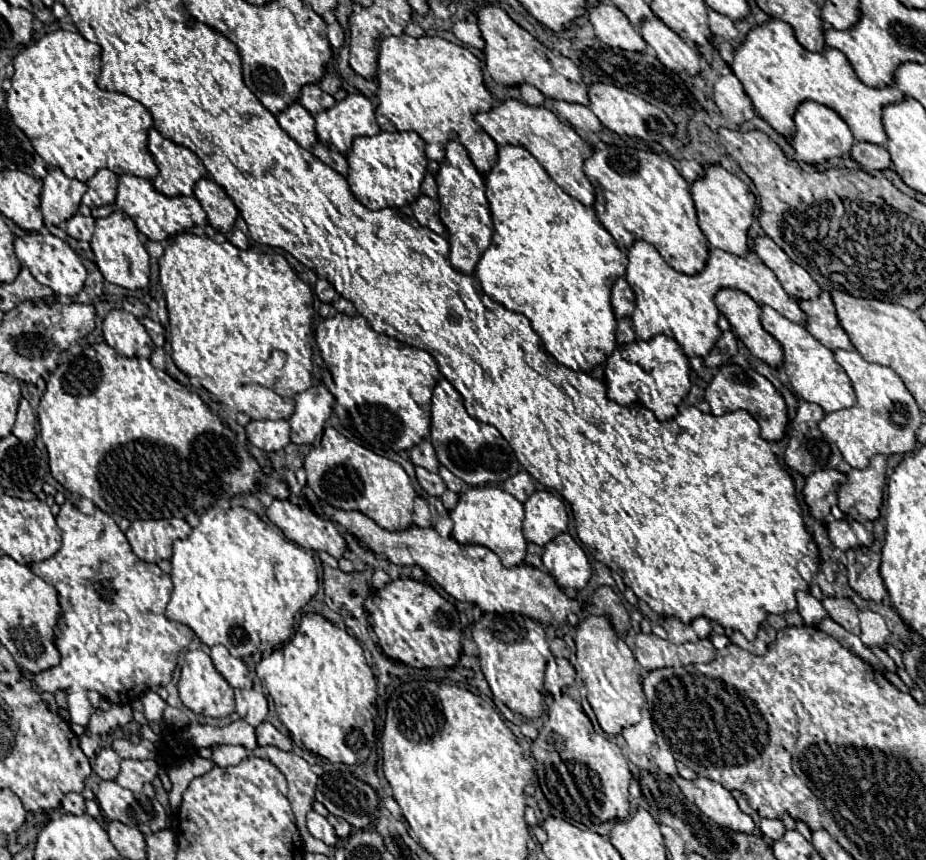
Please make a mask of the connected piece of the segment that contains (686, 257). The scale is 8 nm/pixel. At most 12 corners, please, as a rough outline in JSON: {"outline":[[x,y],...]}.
{"outline":[[653,152],[585,162],[595,214],[621,248],[653,244],[677,272],[709,242],[689,182]]}

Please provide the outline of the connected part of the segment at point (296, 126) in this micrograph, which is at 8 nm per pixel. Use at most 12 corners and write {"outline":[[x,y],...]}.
{"outline":[[299,102],[277,116],[305,150],[317,146],[315,118]]}

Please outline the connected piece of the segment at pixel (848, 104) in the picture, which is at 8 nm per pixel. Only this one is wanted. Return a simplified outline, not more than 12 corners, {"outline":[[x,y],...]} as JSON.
{"outline":[[781,20],[753,28],[731,70],[775,132],[805,100],[885,146],[895,86],[865,86],[835,48],[805,50]]}

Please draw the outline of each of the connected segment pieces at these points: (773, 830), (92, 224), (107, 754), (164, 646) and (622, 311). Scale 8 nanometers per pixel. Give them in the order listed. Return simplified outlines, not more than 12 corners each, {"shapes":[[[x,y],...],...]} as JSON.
{"shapes":[[[761,818],[759,828],[769,840],[785,834],[781,820]],[[75,214],[67,220],[67,234],[91,246],[97,220]],[[101,748],[95,756],[93,772],[103,780],[119,774],[115,750]],[[61,504],[53,584],[61,662],[27,674],[87,725],[95,690],[167,686],[193,630],[103,510]],[[625,278],[611,290],[615,318],[631,316],[635,294]]]}

